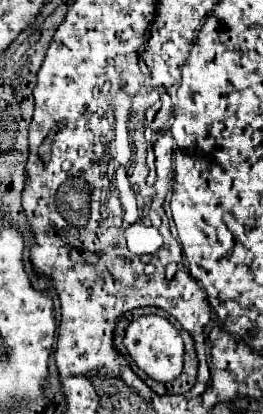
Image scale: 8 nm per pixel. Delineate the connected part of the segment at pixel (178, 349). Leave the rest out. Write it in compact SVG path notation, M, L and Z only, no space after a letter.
M149 314L149 316L139 316L133 322L129 322L123 344L127 348L127 354L135 360L135 364L153 380L157 382L173 382L183 368L183 340L179 336L179 330L163 316Z

